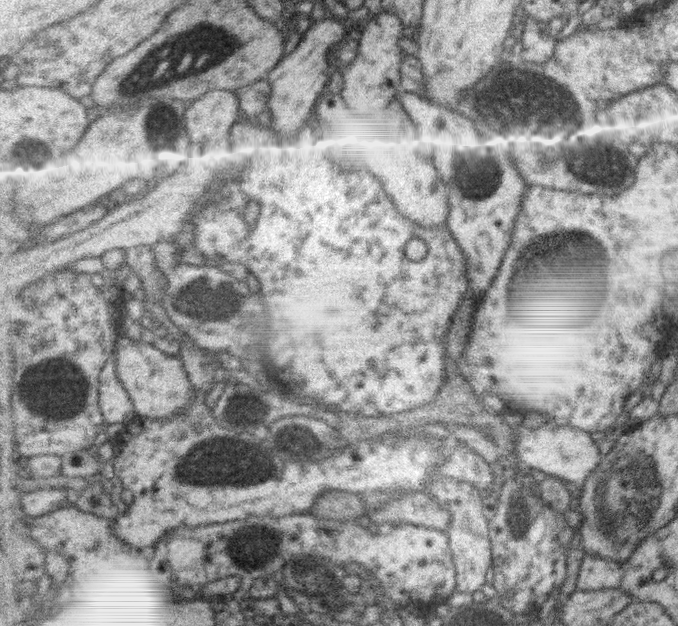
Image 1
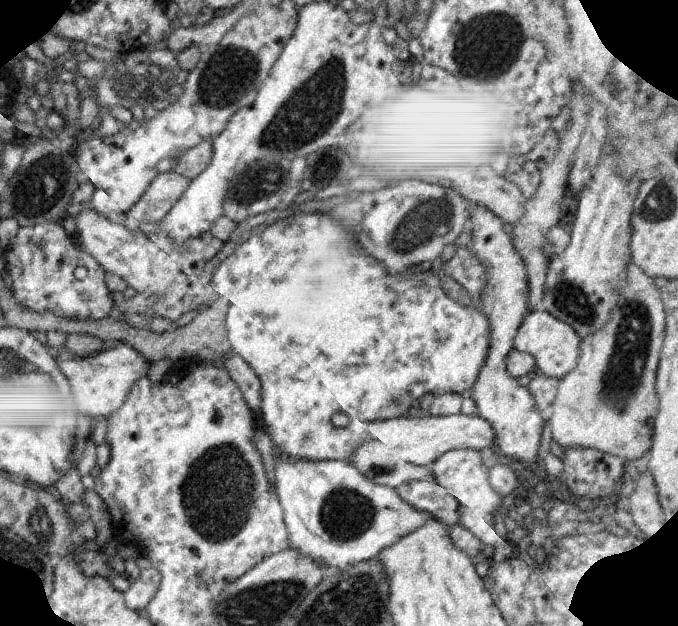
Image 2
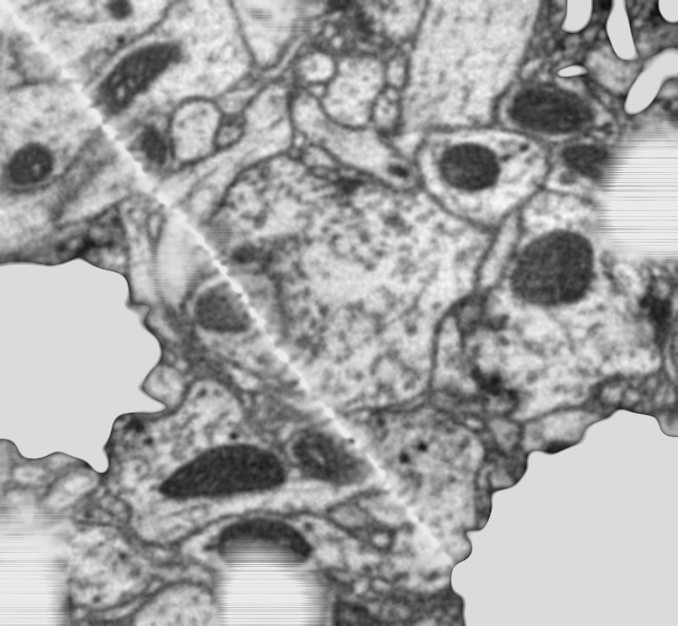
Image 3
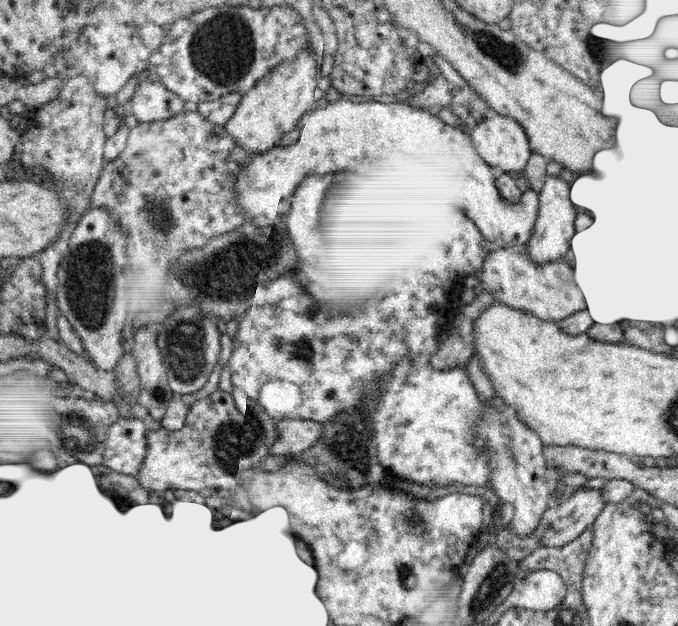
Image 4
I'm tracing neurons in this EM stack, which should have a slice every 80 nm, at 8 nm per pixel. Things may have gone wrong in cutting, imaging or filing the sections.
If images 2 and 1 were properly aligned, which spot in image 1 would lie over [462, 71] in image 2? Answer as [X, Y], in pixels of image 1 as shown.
[90, 391]

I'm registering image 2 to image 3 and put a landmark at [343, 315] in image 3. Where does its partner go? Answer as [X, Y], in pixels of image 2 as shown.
[308, 303]

